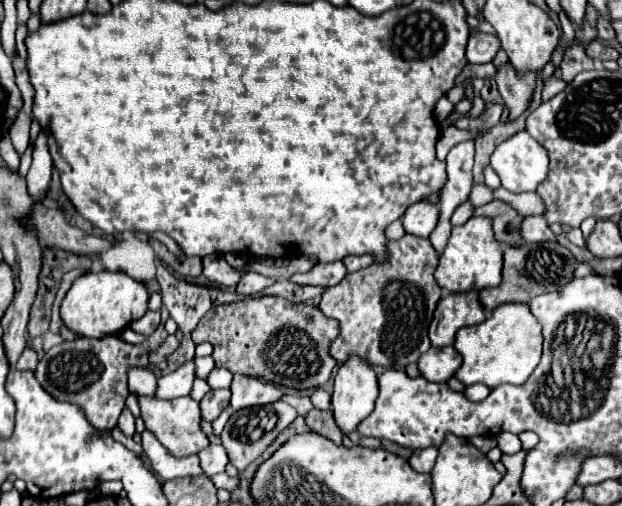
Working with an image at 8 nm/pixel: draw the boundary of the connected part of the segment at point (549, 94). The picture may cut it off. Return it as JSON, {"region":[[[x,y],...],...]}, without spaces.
{"region":[[[551,74],[551,76],[543,82],[543,100],[547,102],[547,100],[549,100],[549,98],[553,98],[555,94],[559,94],[565,86],[567,86],[567,84],[565,84],[559,76]]]}

